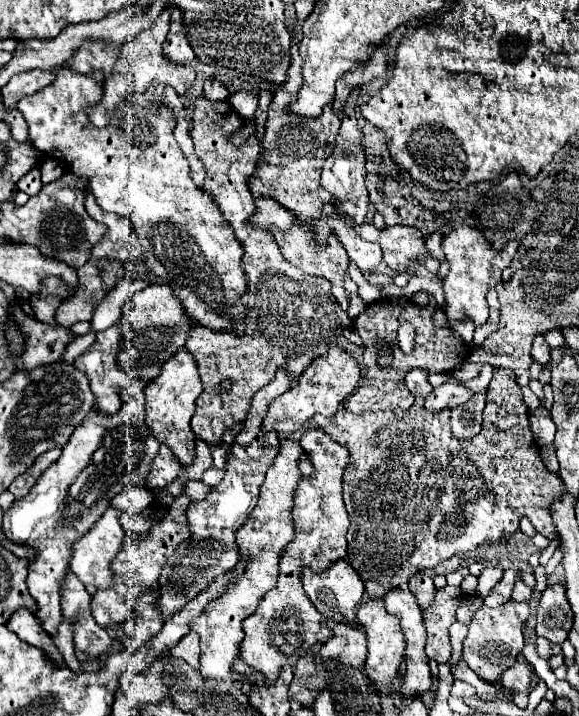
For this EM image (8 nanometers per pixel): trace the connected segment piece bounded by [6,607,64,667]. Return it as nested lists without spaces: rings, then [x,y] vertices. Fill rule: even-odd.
[[[26,607],[14,611],[10,621],[6,623],[6,627],[10,627],[10,631],[14,631],[22,641],[26,641],[26,643],[30,643],[34,647],[40,647],[56,665],[64,667],[64,661],[62,661],[58,649],[54,647],[52,637],[46,631],[42,631],[38,619]]]

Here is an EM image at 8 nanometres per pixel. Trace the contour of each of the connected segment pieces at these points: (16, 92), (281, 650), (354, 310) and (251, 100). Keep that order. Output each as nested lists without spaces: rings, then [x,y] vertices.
[[[26,71],[26,73],[18,73],[2,89],[4,103],[8,107],[16,107],[16,101],[20,101],[24,95],[36,93],[36,91],[40,91],[42,87],[46,87],[52,81],[54,81],[54,73],[52,71]]]
[[[308,429],[300,437],[302,449],[314,457],[314,467],[318,473],[310,479],[302,479],[292,505],[292,519],[294,519],[294,539],[290,545],[284,547],[280,555],[280,575],[278,585],[266,593],[260,601],[254,615],[242,621],[244,639],[240,643],[238,657],[254,671],[264,675],[264,685],[274,685],[284,665],[294,667],[304,651],[314,643],[326,643],[332,633],[326,625],[326,617],[322,617],[312,601],[306,597],[302,583],[300,583],[300,569],[312,567],[316,573],[326,569],[330,561],[338,561],[346,557],[346,531],[350,527],[348,513],[342,499],[342,471],[350,463],[350,453],[346,447],[332,441],[330,435],[322,433],[322,429]]]
[[[355,294],[349,295],[349,309],[347,311],[348,316],[351,319],[355,319],[356,316],[358,316],[364,309],[367,307],[367,305],[363,303],[362,299]]]
[[[238,91],[230,103],[234,105],[234,109],[242,115],[242,117],[254,117],[256,109],[258,109],[258,93],[256,91]]]

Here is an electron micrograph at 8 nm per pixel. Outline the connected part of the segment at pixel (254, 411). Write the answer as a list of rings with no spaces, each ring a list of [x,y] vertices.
[[[280,369],[270,381],[270,385],[262,387],[252,399],[252,407],[248,411],[248,417],[244,421],[242,433],[236,435],[234,443],[230,445],[228,463],[226,463],[226,475],[224,479],[212,487],[206,499],[190,503],[186,509],[188,525],[190,525],[190,537],[180,543],[174,551],[174,555],[166,561],[162,575],[160,575],[160,595],[158,595],[158,613],[168,619],[174,613],[178,613],[190,599],[194,599],[202,589],[206,589],[210,583],[214,583],[218,577],[226,575],[234,565],[238,563],[238,545],[236,545],[236,529],[242,527],[248,519],[248,513],[254,509],[260,485],[264,481],[266,471],[274,465],[274,457],[278,455],[278,433],[262,433],[260,425],[262,419],[270,407],[270,401],[282,395],[286,389],[290,389],[290,379]]]

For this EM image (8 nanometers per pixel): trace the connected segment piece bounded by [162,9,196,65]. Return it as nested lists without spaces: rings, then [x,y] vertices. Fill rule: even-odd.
[[[170,9],[170,31],[166,37],[166,43],[162,45],[164,57],[178,65],[190,65],[196,55],[190,49],[190,43],[186,39],[186,31],[182,25],[182,13],[180,9]]]

